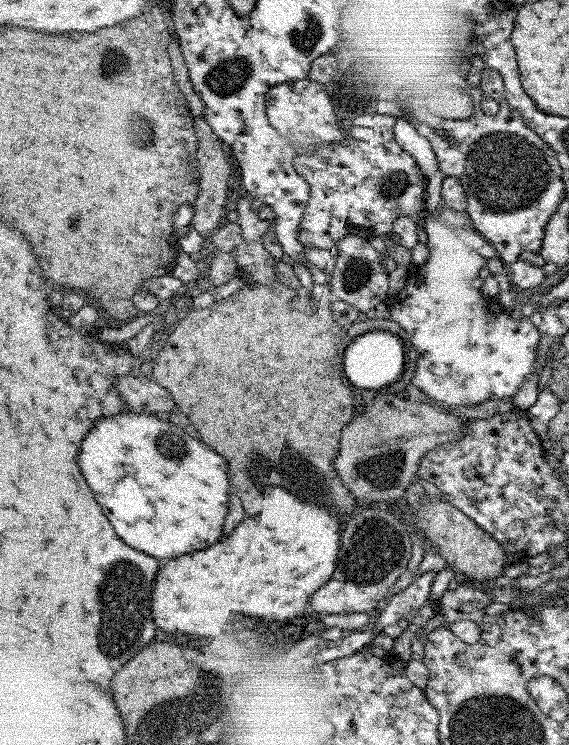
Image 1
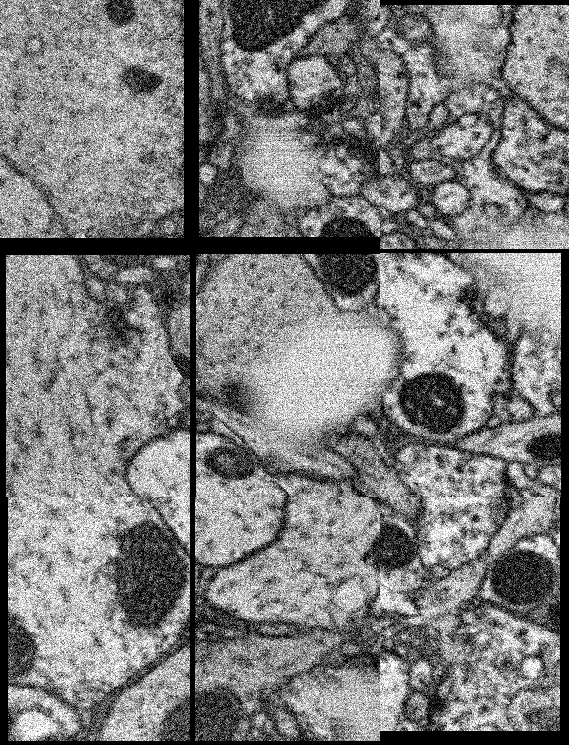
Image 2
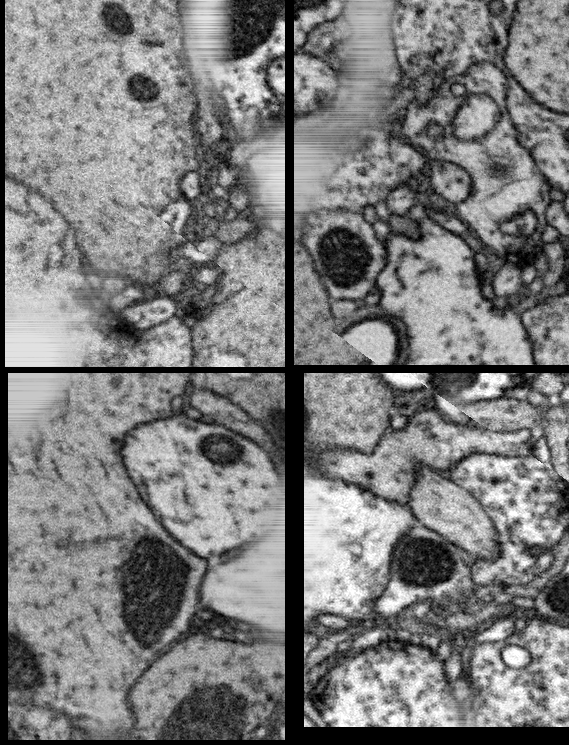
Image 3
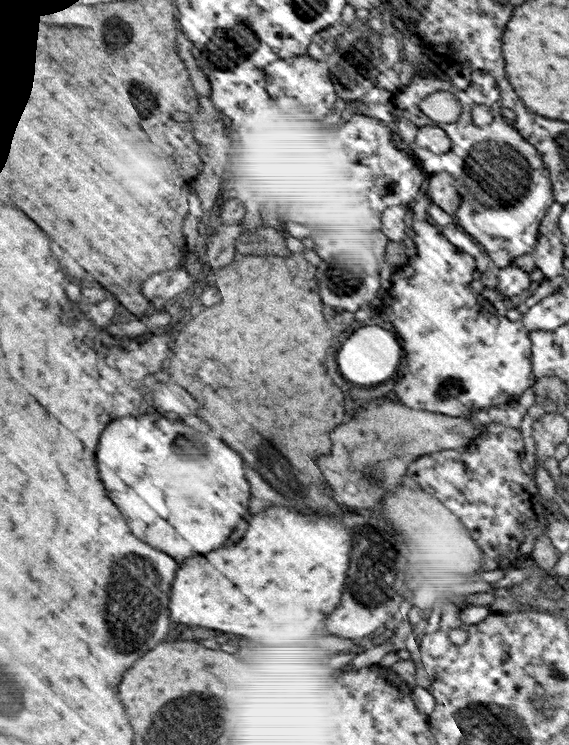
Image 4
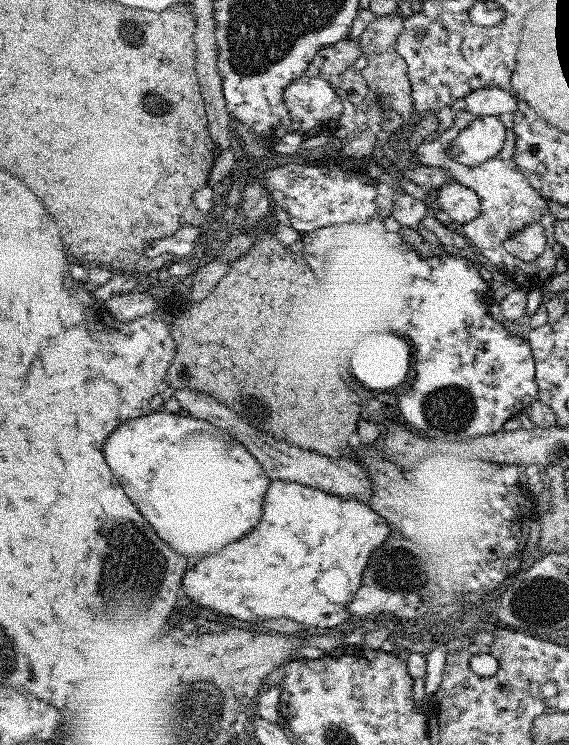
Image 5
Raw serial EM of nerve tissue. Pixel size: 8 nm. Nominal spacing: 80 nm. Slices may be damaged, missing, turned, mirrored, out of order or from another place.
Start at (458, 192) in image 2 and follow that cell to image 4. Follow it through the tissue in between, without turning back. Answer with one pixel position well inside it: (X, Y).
(443, 189)

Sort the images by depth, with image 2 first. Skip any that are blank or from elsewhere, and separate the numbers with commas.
2, 5, 3, 4, 1

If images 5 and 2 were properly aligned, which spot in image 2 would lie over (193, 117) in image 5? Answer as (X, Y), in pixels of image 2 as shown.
(176, 95)

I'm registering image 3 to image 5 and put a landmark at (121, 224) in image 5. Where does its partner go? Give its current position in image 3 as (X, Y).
(141, 230)

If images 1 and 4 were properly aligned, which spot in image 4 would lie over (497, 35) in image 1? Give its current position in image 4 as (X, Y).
(486, 38)

